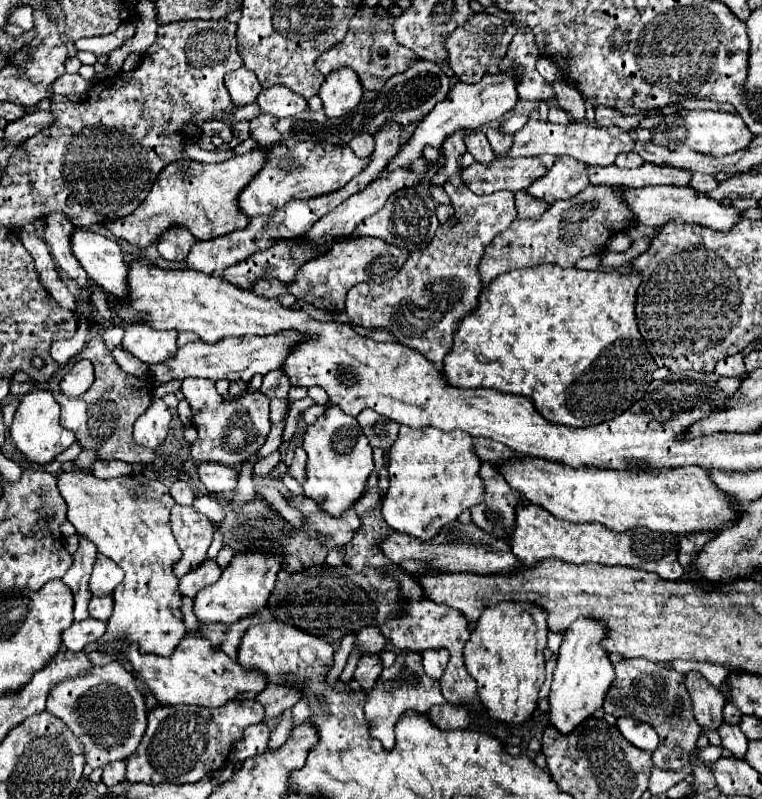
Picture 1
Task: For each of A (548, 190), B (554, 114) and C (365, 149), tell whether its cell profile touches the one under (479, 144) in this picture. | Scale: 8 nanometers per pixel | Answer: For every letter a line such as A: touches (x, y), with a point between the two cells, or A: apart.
A: apart
B: apart
C: apart

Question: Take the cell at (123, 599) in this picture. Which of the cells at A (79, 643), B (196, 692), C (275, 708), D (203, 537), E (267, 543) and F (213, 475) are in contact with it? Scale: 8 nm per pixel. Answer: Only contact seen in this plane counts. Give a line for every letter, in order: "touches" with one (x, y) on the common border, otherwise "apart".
A: touches (105, 632)
B: touches (147, 653)
C: apart
D: touches (176, 541)
E: apart
F: apart

